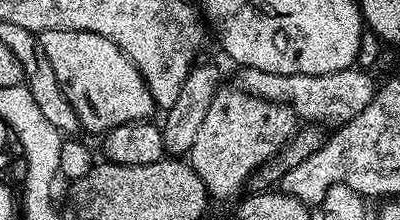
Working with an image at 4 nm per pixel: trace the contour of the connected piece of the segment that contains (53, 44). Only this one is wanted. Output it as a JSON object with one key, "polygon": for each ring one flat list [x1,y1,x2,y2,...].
{"polygon":[[50,29,39,32,42,49,46,49,46,58,58,77,58,85,66,93,74,113,78,113,81,128,86,132,103,133,118,125,139,123,153,118,152,111,157,110,150,89,138,69,106,37,98,33,71,31,70,29]]}

